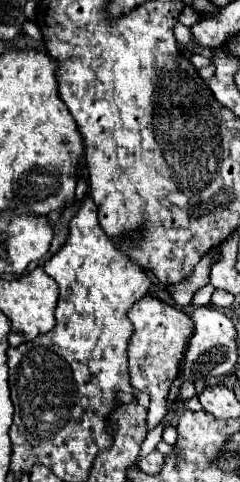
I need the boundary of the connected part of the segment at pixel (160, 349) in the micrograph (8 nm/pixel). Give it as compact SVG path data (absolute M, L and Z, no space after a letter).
M144 296L138 300L130 312L128 312L130 322L134 324L134 334L130 338L130 348L128 348L128 374L130 374L130 384L134 390L148 392L150 394L150 408L148 408L148 432L160 424L164 418L164 406L168 404L168 394L172 382L180 374L180 360L182 352L190 340L190 332L194 332L194 320L190 320L190 314L184 310L170 306L156 296Z

